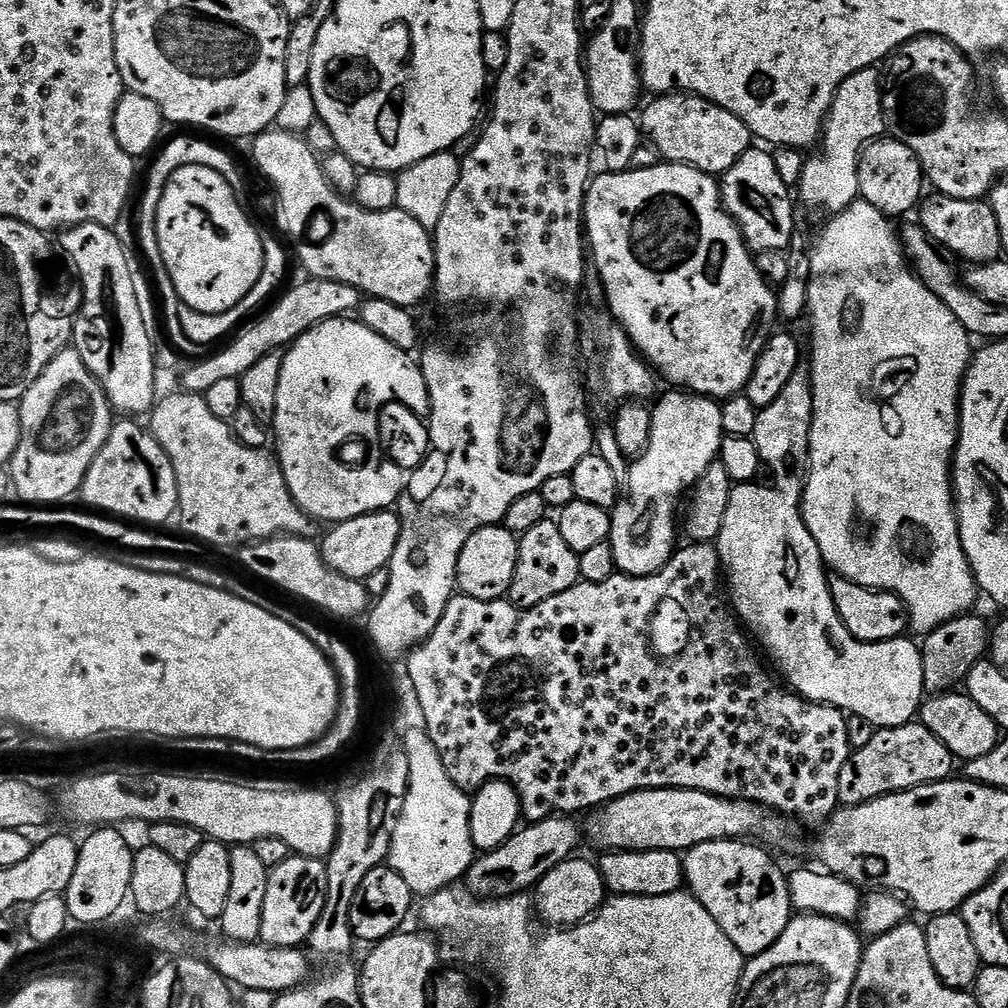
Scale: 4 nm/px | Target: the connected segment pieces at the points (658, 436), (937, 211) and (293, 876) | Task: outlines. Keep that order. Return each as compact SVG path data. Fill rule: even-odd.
M668 390L668 393L662 396L655 401L657 404L651 405L650 440L646 450L641 456L635 457L628 466L626 485L628 504L617 503L610 512L612 517L610 543L614 550L614 562L617 569L625 576L652 576L668 565L668 559L678 548L678 543L676 544L676 528L678 532L676 503L679 502L680 495L682 495L682 500L686 490L696 487L702 474L706 474L708 467L717 460L725 437L722 430L722 410L717 401L706 396L697 396L687 390Z
M925 195L918 208L918 222L930 234L930 238L946 246L953 257L961 261L969 260L967 263L972 266L1001 259L1002 238L998 234L998 218L994 218L994 210L987 202L931 195Z
M290 854L282 866L271 869L266 886L266 902L262 902L260 940L270 948L300 948L307 945L314 922L326 906L328 865L324 860Z

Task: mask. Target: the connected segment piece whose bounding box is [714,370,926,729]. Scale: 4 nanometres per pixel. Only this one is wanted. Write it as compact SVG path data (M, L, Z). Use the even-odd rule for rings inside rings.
M803 370L793 372L782 394L778 394L770 406L758 411L758 422L751 438L758 446L761 465L772 471L772 488L736 486L730 494L730 506L726 506L726 518L722 518L722 530L714 541L726 577L727 591L728 588L732 591L730 604L754 640L756 635L755 643L760 643L768 651L769 658L776 663L775 671L785 676L787 687L797 696L803 696L807 703L829 704L845 714L856 715L868 724L876 724L872 726L877 729L911 724L917 719L920 705L926 699L921 645L909 638L867 644L852 637L842 618L838 618L834 598L828 589L829 573L804 521L802 497L813 414L812 378Z

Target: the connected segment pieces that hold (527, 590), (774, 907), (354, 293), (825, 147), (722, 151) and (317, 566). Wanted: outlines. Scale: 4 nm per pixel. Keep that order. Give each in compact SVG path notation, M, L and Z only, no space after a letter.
M546 518L538 522L538 526L530 526L519 537L518 566L514 570L514 582L510 586L507 599L517 608L533 608L546 598L554 598L554 594L562 594L562 590L570 590L581 583L580 557L562 539L562 530L558 530L555 519Z
M715 840L689 848L682 856L687 891L698 902L702 902L702 906L706 906L710 918L714 918L714 922L722 926L726 938L730 938L730 942L734 942L734 946L738 946L738 950L746 958L762 954L770 946L774 946L794 915L788 876L763 850L765 851L763 847L743 840Z
M304 278L301 284L294 285L265 316L257 315L251 322L245 323L223 345L225 348L221 352L216 352L213 356L198 361L193 368L186 369L183 391L203 394L210 390L210 386L222 382L222 378L239 380L242 374L246 374L246 370L250 370L250 366L254 366L254 362L258 362L258 358L266 358L266 354L287 349L303 332L321 324L323 320L339 320L355 313L361 303L361 292L346 282Z
M875 67L864 68L858 74L846 78L846 82L842 82L842 86L836 92L832 108L828 111L828 119L824 121L824 131L818 141L818 147L811 153L813 156L805 162L804 169L800 172L799 203L801 200L806 207L813 208L816 212L828 212L827 214L844 212L859 197L858 166L860 165L860 154L867 144L881 139L886 132L884 111L880 101L882 83L880 84L880 76L876 71Z
M673 92L671 94L660 94L644 108L644 113L638 116L638 123L642 129L642 136L651 147L669 164L689 164L691 168L697 168L707 172L710 176L723 177L725 172L742 158L742 154L753 147L754 137L752 131L730 110L722 110L714 102L710 102L701 96L693 96L686 92Z
M273 536L271 540L257 540L239 549L240 560L260 580L329 612L332 616L356 616L369 607L370 597L359 580L351 580L326 566L320 549L307 536Z

